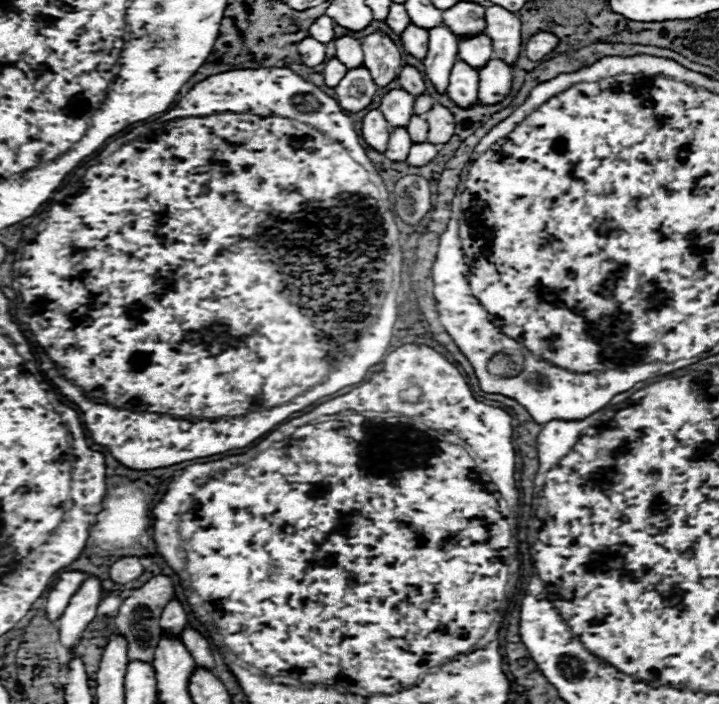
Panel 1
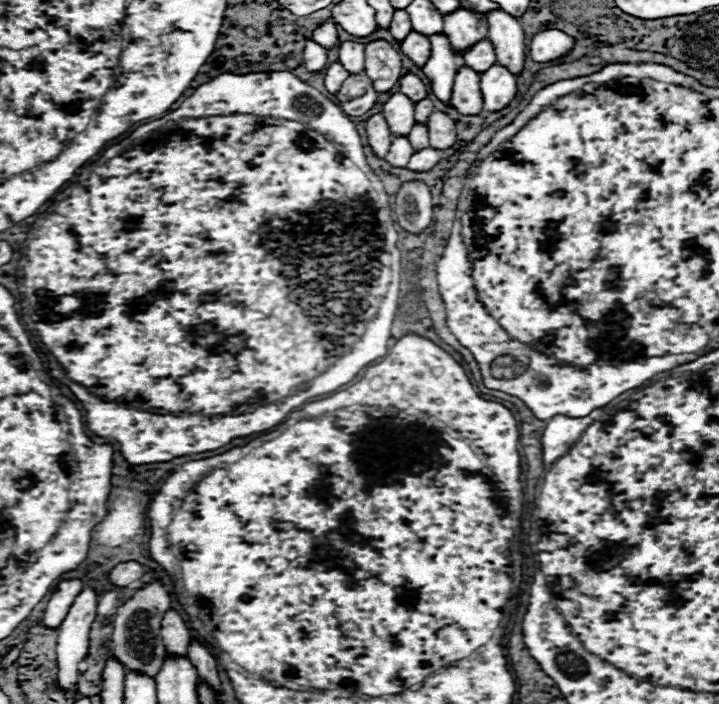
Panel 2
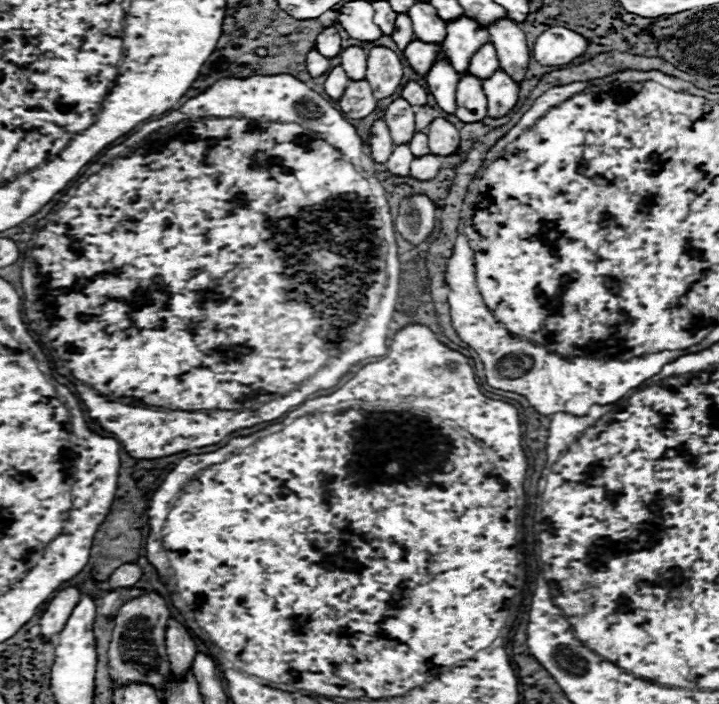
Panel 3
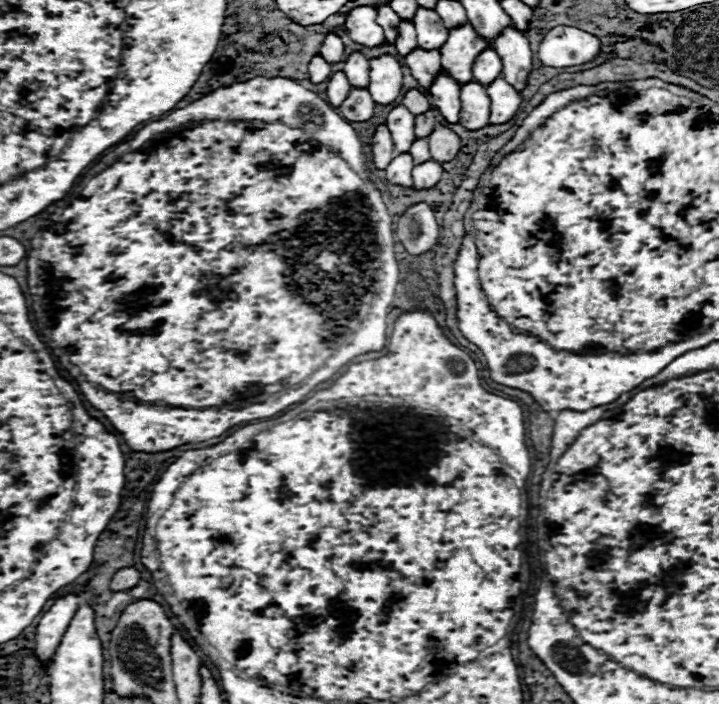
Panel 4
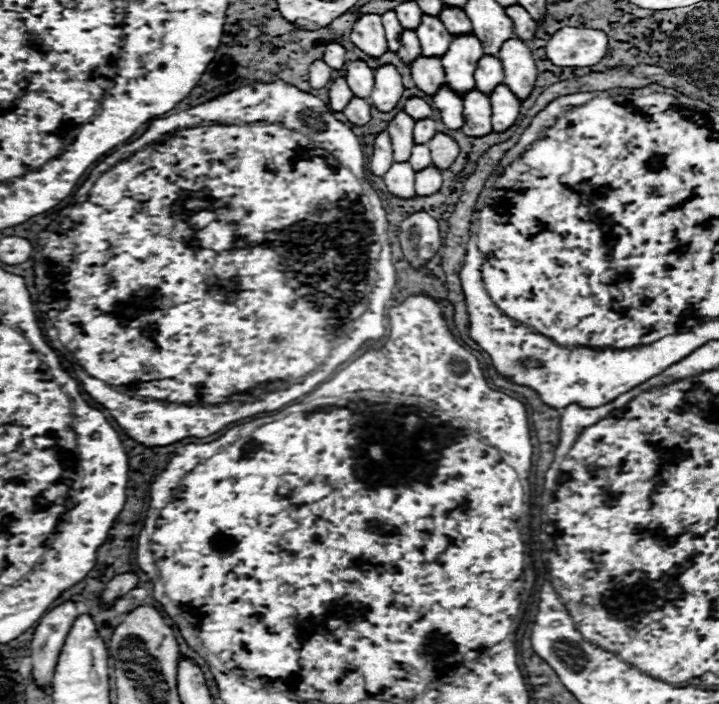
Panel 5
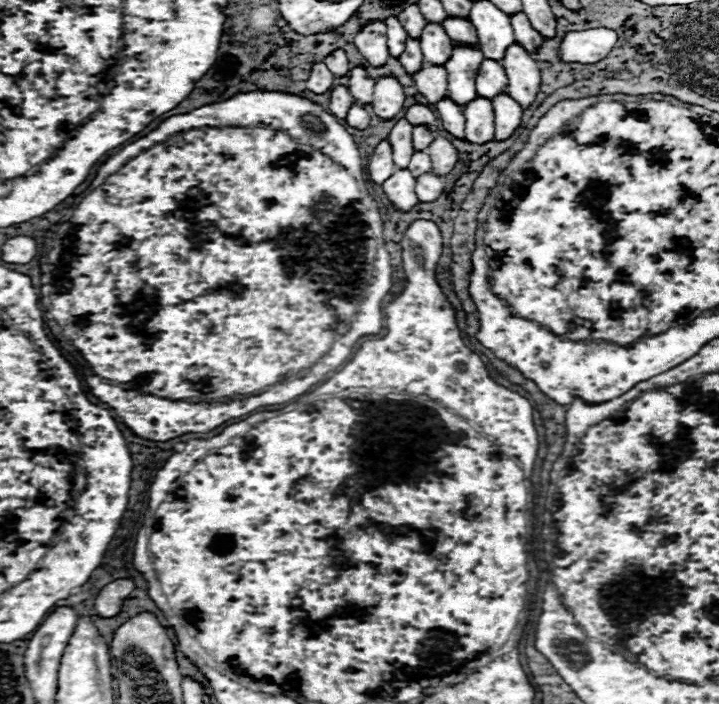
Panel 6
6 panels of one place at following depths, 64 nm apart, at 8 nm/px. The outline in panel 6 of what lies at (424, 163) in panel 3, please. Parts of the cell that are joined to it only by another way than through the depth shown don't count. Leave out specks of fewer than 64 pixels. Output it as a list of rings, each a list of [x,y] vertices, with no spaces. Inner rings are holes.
[[[434,172],[424,174],[416,180],[416,194],[420,202],[434,202],[444,190],[444,178],[436,176]]]

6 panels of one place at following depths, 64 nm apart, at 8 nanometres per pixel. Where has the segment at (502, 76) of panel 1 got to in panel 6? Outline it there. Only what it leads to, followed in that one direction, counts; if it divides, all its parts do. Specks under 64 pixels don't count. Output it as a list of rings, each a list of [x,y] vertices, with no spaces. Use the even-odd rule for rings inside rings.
[[[504,92],[498,94],[498,98],[494,98],[492,106],[494,106],[494,122],[496,122],[494,124],[496,140],[506,140],[516,132],[516,128],[522,122],[522,108]]]

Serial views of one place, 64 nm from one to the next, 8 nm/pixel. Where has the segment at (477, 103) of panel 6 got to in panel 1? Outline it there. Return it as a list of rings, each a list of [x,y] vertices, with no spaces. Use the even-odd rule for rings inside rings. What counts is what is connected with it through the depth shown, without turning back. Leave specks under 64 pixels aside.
[[[456,62],[450,74],[448,96],[460,108],[470,108],[478,102],[478,70],[466,66],[466,62]]]

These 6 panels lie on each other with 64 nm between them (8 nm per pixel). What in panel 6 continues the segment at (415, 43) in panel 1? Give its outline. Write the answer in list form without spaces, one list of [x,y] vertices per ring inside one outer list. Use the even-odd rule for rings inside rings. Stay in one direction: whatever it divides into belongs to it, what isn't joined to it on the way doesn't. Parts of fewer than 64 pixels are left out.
[[[426,64],[424,70],[414,76],[414,84],[416,84],[418,92],[434,106],[446,96],[446,88],[448,88],[446,70]]]

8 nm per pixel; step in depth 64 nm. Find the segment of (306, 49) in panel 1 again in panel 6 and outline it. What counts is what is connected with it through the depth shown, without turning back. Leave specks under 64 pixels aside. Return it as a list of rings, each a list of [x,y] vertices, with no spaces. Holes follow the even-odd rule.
[[[318,62],[318,64],[314,64],[310,78],[306,80],[306,88],[314,94],[324,94],[332,88],[332,80],[334,80],[334,74],[326,68],[324,62]]]

